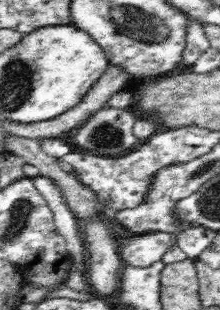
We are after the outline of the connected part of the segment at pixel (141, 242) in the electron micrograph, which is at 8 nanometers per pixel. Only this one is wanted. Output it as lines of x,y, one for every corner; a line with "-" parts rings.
148,232
141,236
126,238
121,259
125,266
147,268
162,261
163,256
176,246
176,237
168,233

